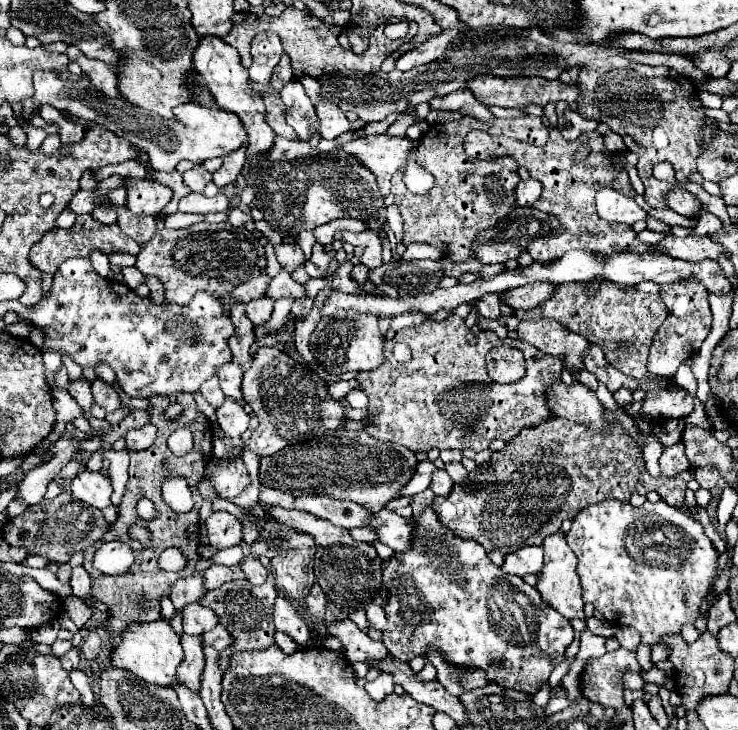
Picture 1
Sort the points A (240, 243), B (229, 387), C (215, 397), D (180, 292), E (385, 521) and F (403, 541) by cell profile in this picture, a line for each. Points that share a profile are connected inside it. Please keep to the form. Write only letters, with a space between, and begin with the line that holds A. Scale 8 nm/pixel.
A D
B
C
E F

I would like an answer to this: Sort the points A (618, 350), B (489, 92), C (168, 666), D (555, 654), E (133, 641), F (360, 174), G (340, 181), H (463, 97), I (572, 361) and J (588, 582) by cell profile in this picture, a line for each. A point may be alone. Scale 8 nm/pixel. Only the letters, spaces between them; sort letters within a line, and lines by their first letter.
A
B
C E
D
F G
H
I
J

